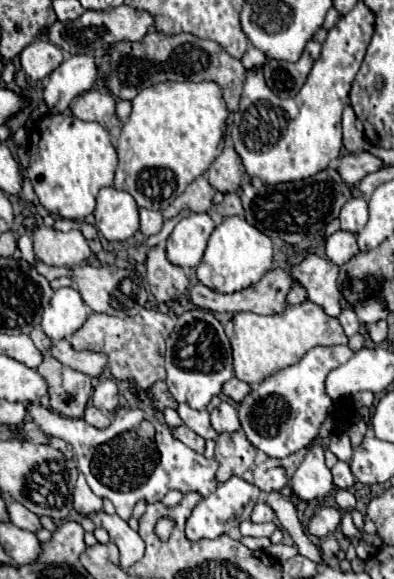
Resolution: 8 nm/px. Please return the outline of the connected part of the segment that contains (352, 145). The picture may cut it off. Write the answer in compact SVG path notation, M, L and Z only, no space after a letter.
M352 106L344 108L342 114L342 132L344 132L344 146L348 152L360 152L360 150L370 150L372 144L370 140L364 136L364 132L358 132L356 126L356 114L352 110Z

